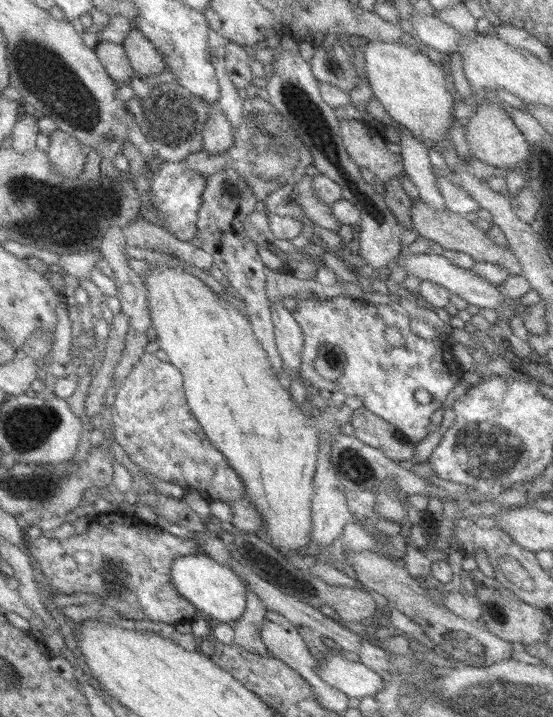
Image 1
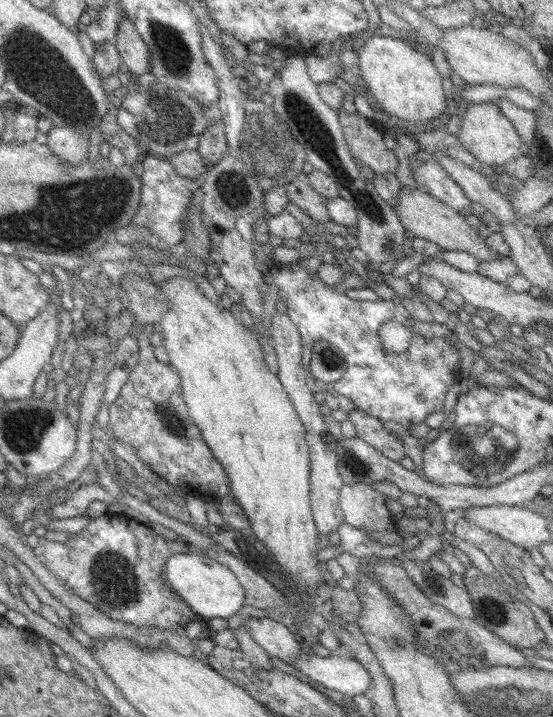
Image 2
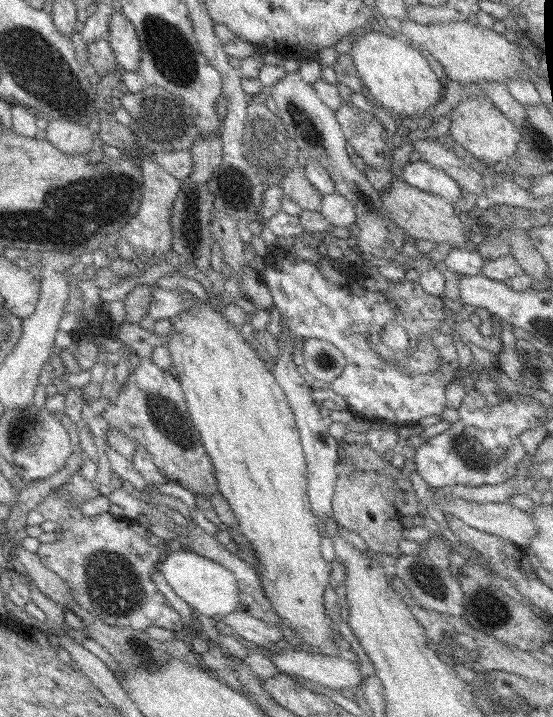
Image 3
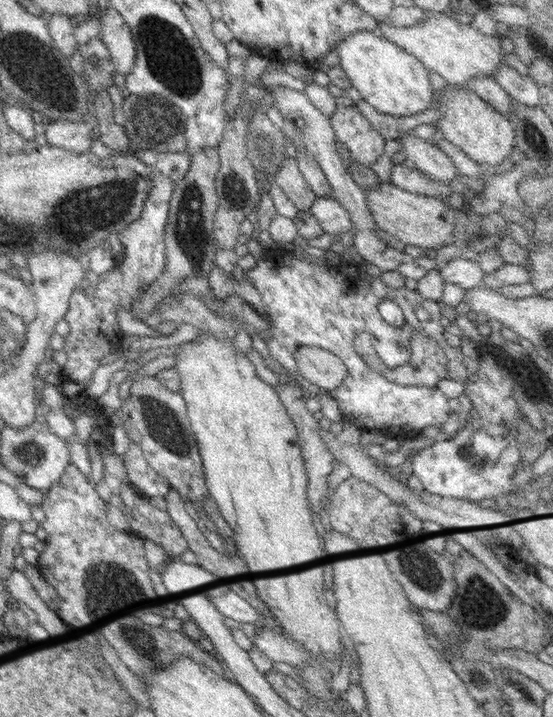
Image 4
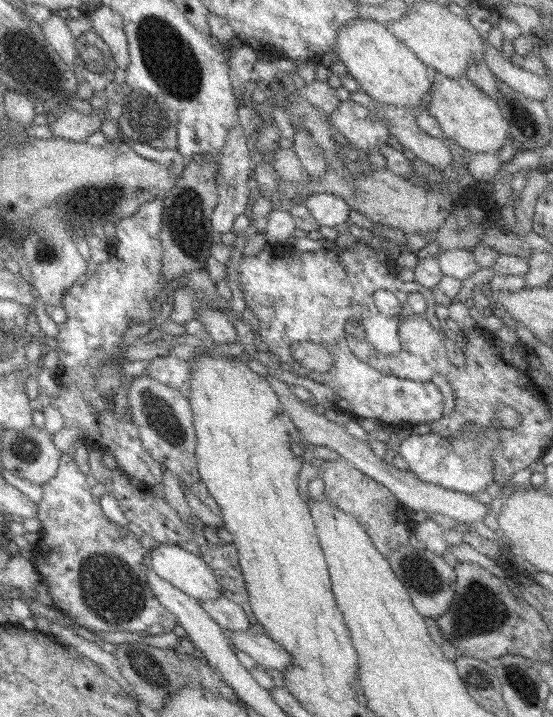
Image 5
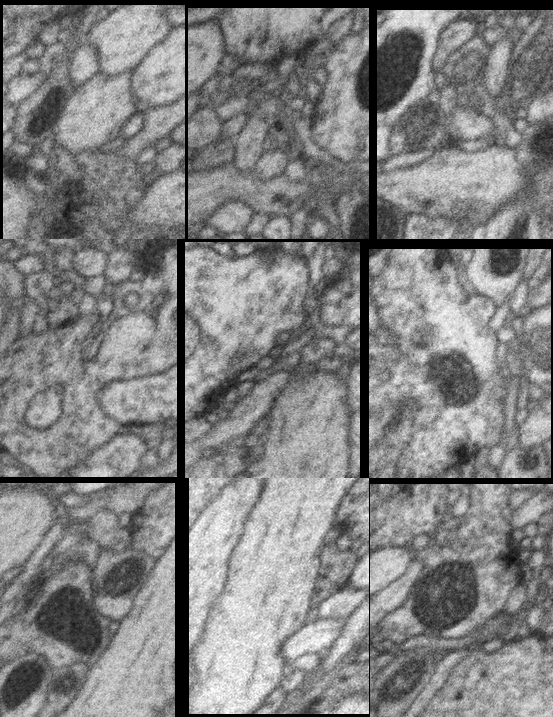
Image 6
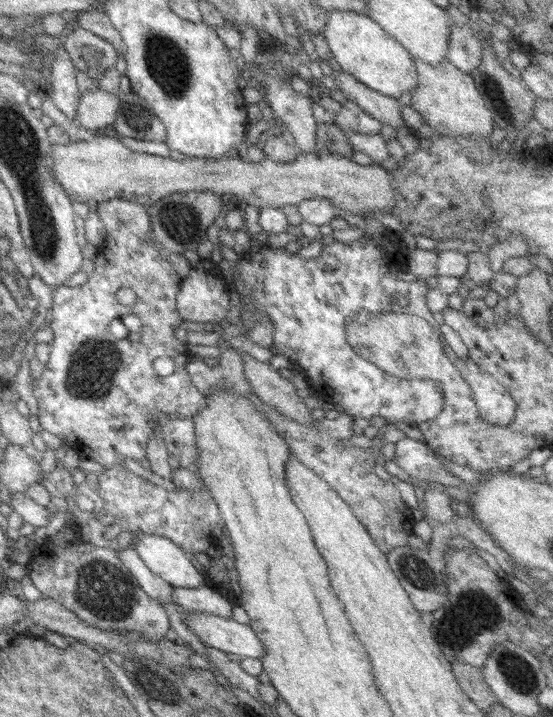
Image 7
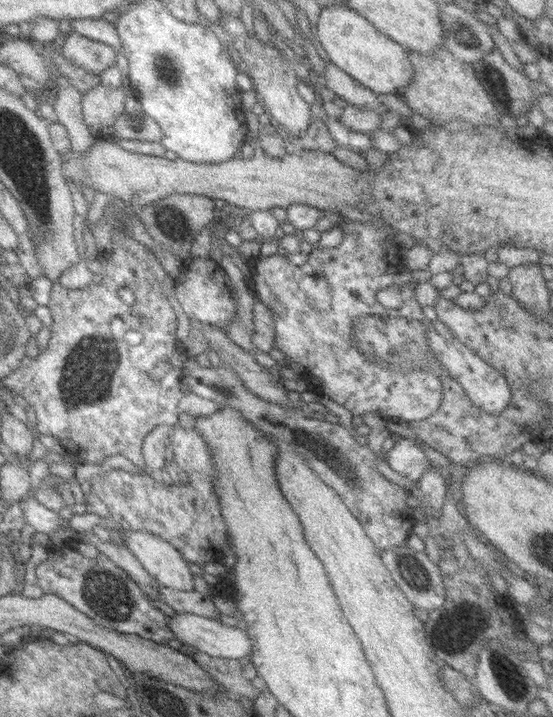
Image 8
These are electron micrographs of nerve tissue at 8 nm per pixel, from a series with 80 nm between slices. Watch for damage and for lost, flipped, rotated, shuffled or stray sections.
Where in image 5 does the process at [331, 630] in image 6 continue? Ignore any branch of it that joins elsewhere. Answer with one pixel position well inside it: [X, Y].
[264, 652]

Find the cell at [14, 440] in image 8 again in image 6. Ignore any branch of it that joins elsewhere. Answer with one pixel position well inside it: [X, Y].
[545, 419]

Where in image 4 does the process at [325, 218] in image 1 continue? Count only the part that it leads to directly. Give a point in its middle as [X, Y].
[289, 180]

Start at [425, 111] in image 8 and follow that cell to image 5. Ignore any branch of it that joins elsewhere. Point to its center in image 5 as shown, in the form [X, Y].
[467, 117]

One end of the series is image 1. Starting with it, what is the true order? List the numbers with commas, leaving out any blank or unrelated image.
1, 2, 3, 4, 5, 6, 7, 8

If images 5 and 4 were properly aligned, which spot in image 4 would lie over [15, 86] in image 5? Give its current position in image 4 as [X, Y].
[16, 92]

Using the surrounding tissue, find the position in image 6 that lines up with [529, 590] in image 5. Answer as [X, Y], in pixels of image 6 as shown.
[13, 595]

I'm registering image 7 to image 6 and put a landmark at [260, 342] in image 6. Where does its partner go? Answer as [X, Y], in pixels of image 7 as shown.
[282, 339]

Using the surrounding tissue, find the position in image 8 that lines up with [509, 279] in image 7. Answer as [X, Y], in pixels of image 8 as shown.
[506, 271]

